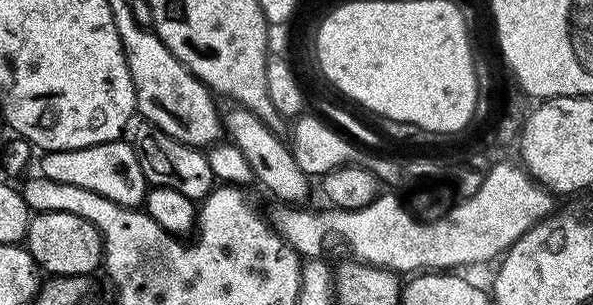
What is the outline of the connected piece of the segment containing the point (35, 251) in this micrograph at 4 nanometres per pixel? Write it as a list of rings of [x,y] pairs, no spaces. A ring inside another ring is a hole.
[[[40,211],[31,214],[24,246],[36,266],[50,277],[90,275],[102,262],[102,238],[98,231],[90,222],[72,213]]]

